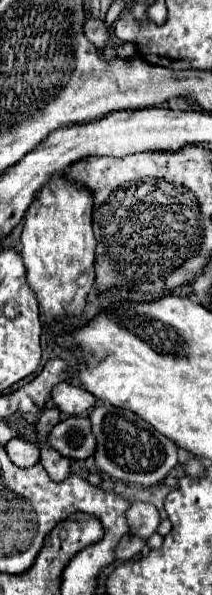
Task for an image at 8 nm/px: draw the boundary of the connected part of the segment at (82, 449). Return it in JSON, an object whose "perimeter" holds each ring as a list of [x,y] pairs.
{"perimeter":[[[68,417],[60,421],[52,427],[46,441],[54,451],[68,459],[86,459],[96,447],[88,417]]]}

